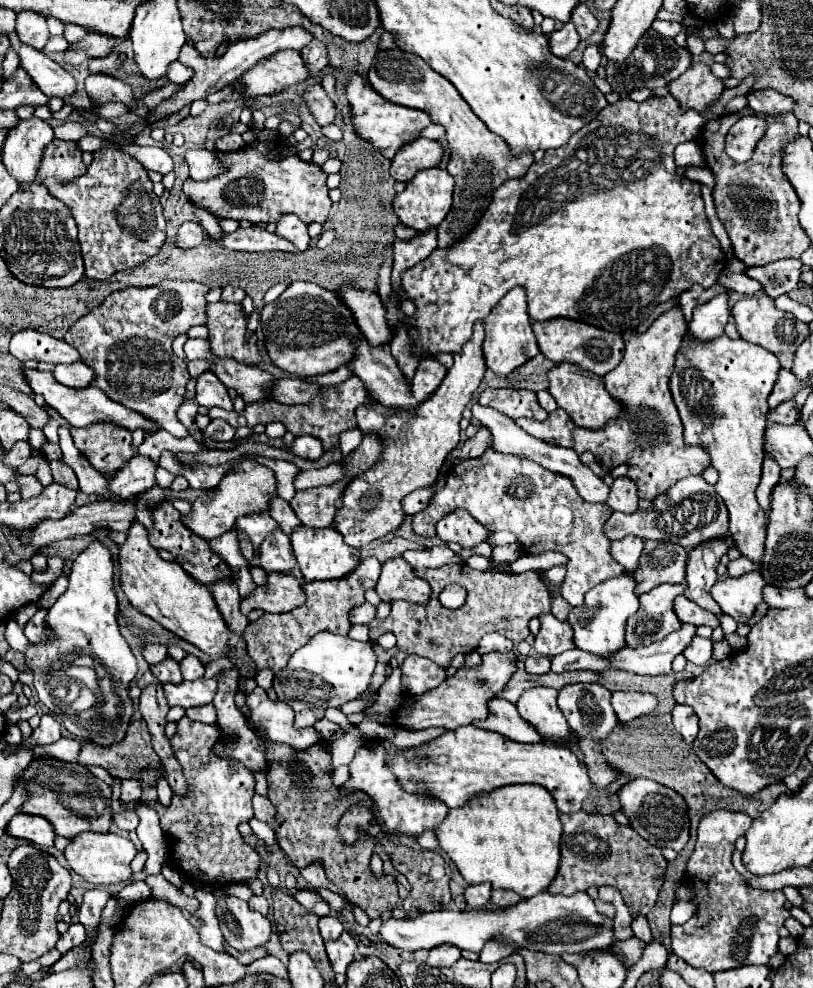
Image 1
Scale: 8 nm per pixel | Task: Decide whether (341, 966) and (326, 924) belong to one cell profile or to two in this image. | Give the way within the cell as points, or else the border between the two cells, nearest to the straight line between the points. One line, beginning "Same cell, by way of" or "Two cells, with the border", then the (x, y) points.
Two cells, with the border (324, 941), (338, 939), (344, 930)

